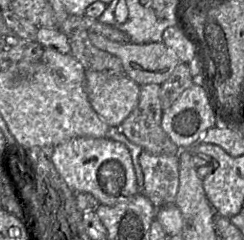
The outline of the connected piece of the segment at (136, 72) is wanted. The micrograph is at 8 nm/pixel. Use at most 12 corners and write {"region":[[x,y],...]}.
{"region":[[89,33],[138,85],[161,85],[181,62],[164,43]]}

